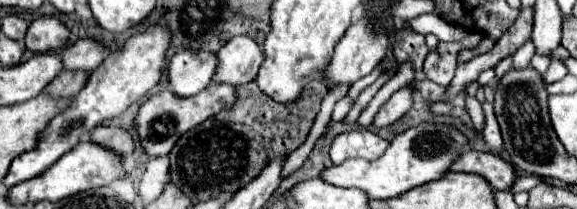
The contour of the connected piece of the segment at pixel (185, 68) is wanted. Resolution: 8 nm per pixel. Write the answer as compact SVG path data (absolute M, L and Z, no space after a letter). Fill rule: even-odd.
M180 50L168 66L170 88L176 96L196 96L212 84L218 56L210 50Z

